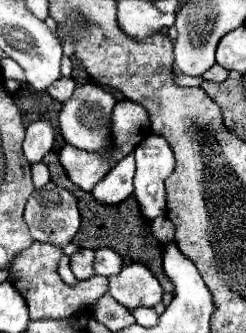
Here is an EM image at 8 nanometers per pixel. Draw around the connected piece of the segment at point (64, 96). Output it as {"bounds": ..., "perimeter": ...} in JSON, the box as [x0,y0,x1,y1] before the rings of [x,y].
{"bounds":[48,78,76,102],"perimeter":[[[62,78],[56,84],[52,84],[52,88],[48,88],[48,94],[58,102],[66,102],[72,98],[74,88],[76,88],[76,82],[72,78]]]}

